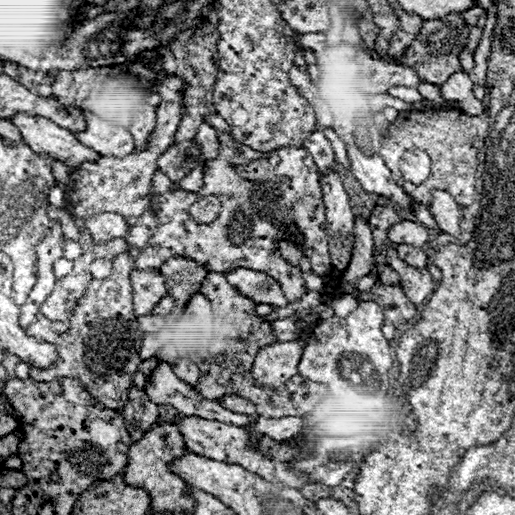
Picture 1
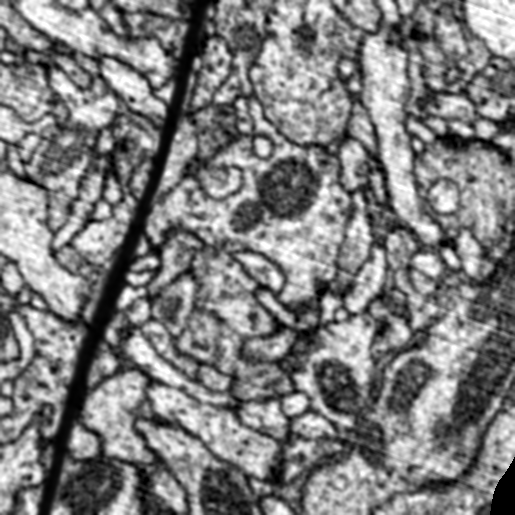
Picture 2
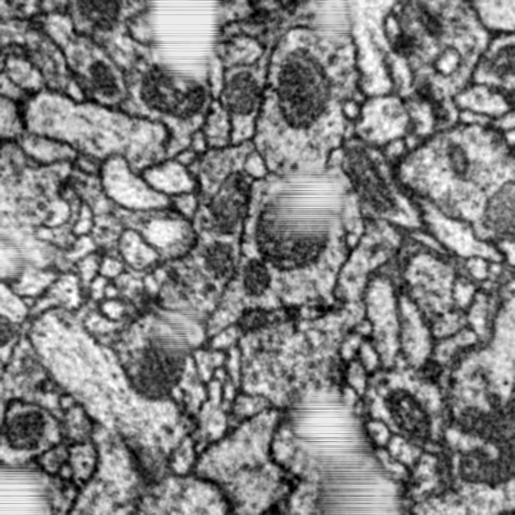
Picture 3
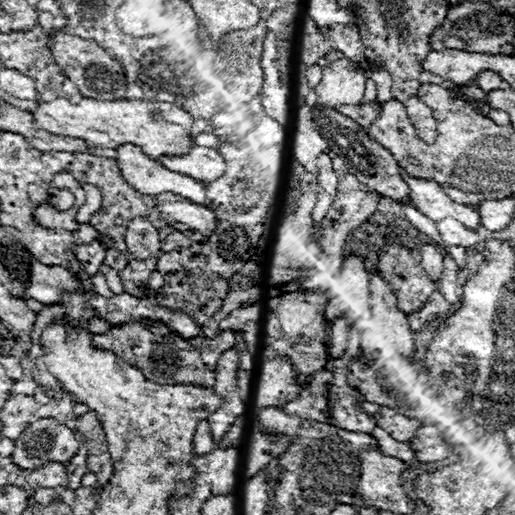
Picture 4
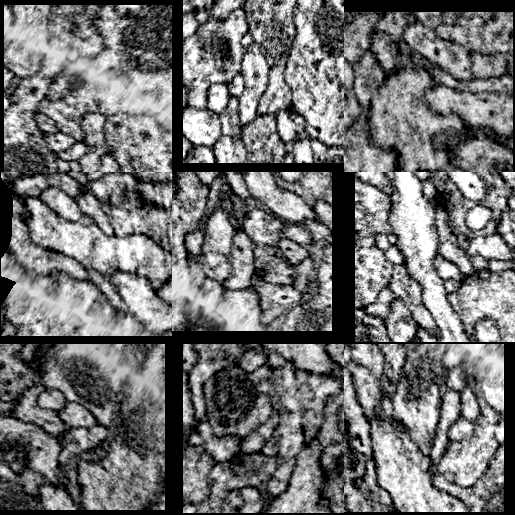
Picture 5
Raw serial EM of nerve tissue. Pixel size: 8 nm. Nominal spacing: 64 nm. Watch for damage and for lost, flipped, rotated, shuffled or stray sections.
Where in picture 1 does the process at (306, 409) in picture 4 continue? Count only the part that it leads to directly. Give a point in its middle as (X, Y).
(237, 404)

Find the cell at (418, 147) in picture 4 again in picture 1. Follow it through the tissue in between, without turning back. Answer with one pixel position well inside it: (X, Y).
(451, 138)

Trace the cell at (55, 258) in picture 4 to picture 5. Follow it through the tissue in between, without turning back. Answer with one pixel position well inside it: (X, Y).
(49, 324)

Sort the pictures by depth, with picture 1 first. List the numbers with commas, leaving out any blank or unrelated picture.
1, 2, 5, 3, 4

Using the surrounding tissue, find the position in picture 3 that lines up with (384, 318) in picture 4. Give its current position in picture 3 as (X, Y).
(417, 353)

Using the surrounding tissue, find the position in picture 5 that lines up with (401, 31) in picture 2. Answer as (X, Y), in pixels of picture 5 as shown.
(419, 189)

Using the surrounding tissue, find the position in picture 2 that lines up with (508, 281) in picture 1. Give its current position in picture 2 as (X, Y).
(508, 330)

